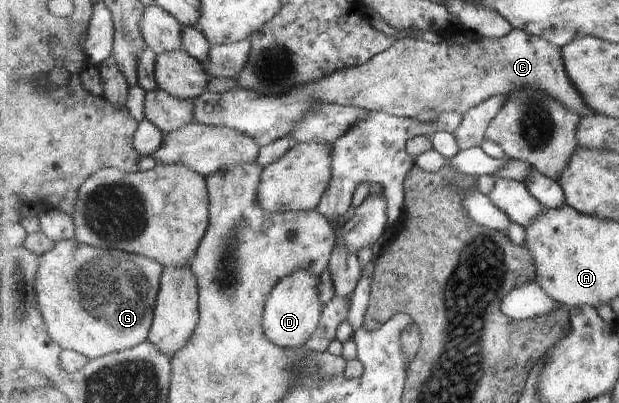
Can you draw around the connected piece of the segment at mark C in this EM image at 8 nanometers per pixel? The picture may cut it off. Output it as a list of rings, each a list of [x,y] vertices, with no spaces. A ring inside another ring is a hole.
[[[515,29],[502,39],[479,36],[476,42],[468,44],[458,40],[449,44],[446,37],[439,44],[432,44],[407,36],[363,66],[340,71],[284,94],[258,94],[240,87],[225,94],[207,91],[193,101],[194,123],[234,128],[252,136],[263,147],[292,135],[294,128],[320,102],[383,111],[398,117],[414,117],[426,110],[465,115],[488,98],[508,96],[520,88],[536,88],[583,117],[595,112],[568,78],[563,48]]]

